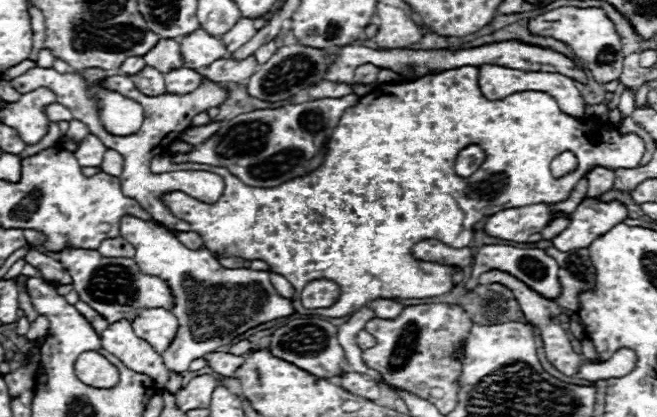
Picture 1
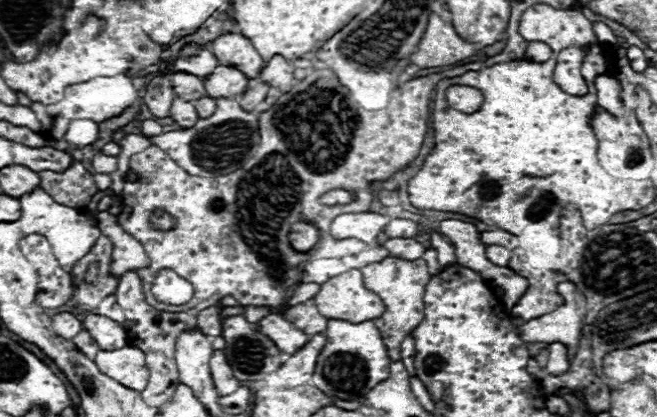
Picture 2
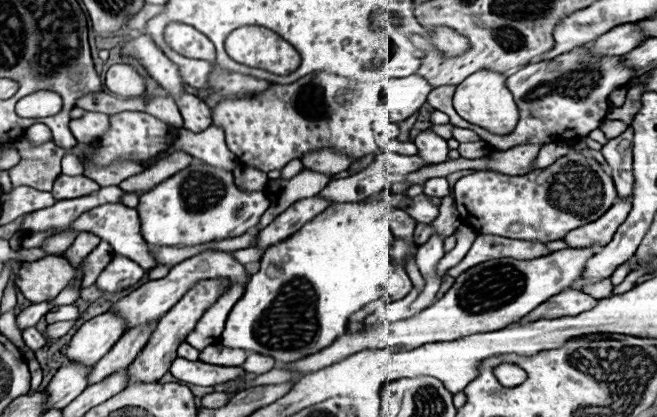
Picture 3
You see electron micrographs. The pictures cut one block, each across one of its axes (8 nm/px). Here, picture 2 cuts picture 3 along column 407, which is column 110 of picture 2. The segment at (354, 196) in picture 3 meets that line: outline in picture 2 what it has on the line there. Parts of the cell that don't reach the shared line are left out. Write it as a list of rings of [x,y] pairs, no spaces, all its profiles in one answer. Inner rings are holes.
[[[96,154],[92,160],[94,174],[112,174],[116,170],[116,156],[106,156],[106,154]]]

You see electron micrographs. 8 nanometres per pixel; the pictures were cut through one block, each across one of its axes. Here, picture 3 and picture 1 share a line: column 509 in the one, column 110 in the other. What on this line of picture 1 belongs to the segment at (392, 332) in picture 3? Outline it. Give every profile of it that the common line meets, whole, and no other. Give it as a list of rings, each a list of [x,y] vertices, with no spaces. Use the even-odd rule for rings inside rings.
[[[64,248],[60,252],[60,262],[72,276],[74,292],[78,292],[80,300],[90,304],[100,316],[106,316],[108,324],[114,320],[134,320],[138,310],[142,308],[174,308],[174,296],[170,286],[158,276],[142,274],[134,260],[110,260],[98,254],[98,250],[82,250],[82,248]]]

